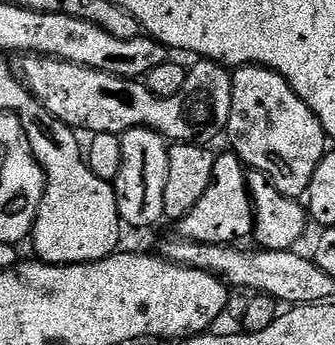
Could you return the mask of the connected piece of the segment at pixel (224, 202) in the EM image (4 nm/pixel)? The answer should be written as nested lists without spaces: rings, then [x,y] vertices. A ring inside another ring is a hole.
[[[232,153],[218,154],[211,169],[211,185],[207,185],[207,193],[203,193],[195,209],[187,213],[176,224],[176,234],[192,243],[207,245],[240,244],[240,239],[253,235],[253,202],[249,196],[245,181],[246,166]]]

